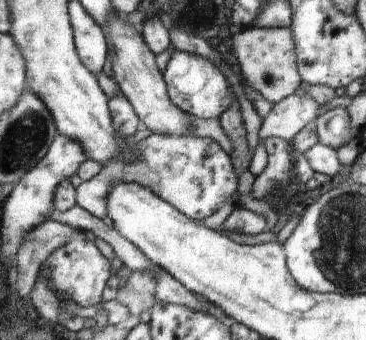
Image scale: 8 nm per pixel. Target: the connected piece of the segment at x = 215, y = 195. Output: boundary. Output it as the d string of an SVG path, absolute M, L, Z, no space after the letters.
M189 133L189 135L151 134L137 145L137 159L127 161L121 157L103 163L97 175L82 182L76 189L76 204L87 213L103 219L107 214L107 196L118 181L135 182L148 187L157 197L168 201L193 221L219 211L229 199L236 200L238 177L233 171L230 156L213 139Z

